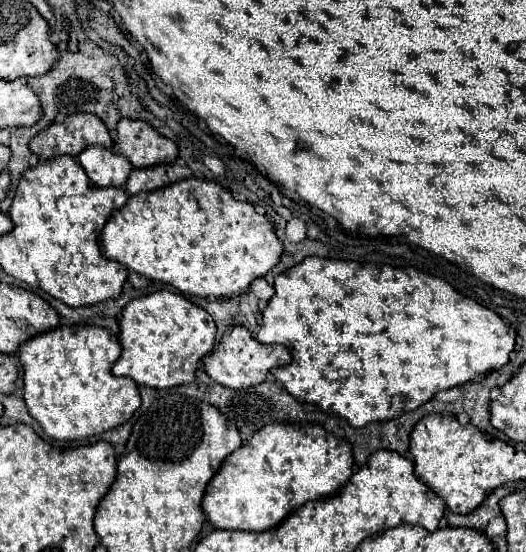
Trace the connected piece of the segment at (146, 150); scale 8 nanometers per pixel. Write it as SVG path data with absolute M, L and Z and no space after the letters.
M121 118L117 124L117 140L113 150L125 158L135 168L147 168L155 164L169 164L177 158L177 144L161 136L153 126L141 120Z

